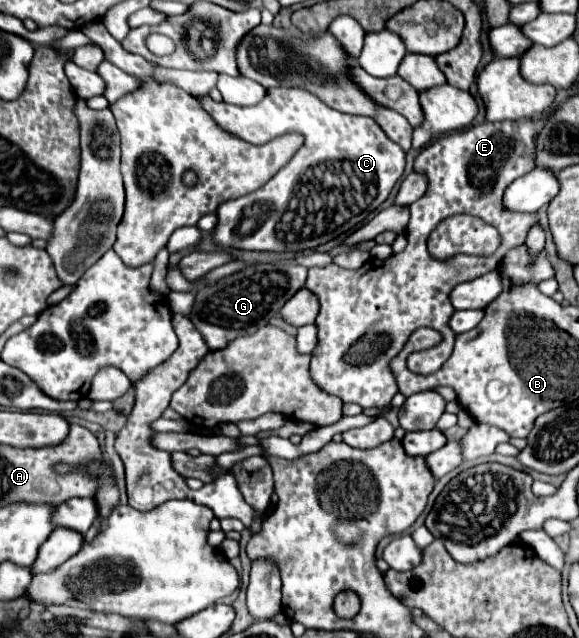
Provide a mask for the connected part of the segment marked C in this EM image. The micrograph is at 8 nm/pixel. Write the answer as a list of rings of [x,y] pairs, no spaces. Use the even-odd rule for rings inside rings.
[[[276,87],[266,91],[264,99],[254,105],[254,107],[238,107],[238,105],[228,105],[228,103],[216,103],[210,99],[210,95],[202,95],[198,97],[200,105],[204,111],[208,111],[212,115],[212,119],[216,121],[216,125],[220,125],[220,129],[236,135],[242,141],[262,141],[268,143],[278,135],[284,133],[302,133],[304,135],[304,145],[300,147],[300,151],[292,157],[292,161],[278,171],[266,185],[262,185],[260,189],[238,197],[234,201],[226,201],[218,207],[218,225],[214,229],[214,241],[224,247],[224,249],[246,249],[246,251],[306,251],[306,249],[316,249],[322,243],[332,241],[334,237],[352,231],[354,227],[358,227],[360,223],[364,223],[390,195],[392,187],[396,185],[396,181],[402,177],[404,167],[406,167],[406,159],[404,159],[404,151],[400,145],[394,145],[384,131],[378,127],[376,121],[368,119],[368,117],[358,117],[358,115],[346,115],[340,113],[336,109],[330,109],[328,105],[324,105],[320,99],[316,99],[312,93],[296,87],[296,89],[286,89],[286,87]],[[306,173],[310,173],[310,209],[306,211],[306,217],[300,219],[300,233],[294,233],[294,241],[282,241],[276,237],[276,223],[280,223],[282,213],[288,209],[290,199],[294,197],[294,187],[298,183],[298,179],[302,179]],[[250,207],[268,207],[262,209],[264,217],[256,217],[256,225],[252,227],[252,231],[242,233],[240,231],[240,223],[244,221],[244,217],[248,213],[252,213]]]

